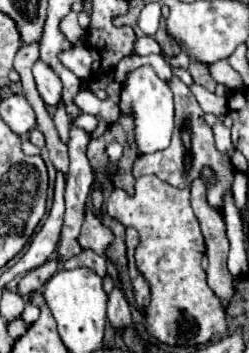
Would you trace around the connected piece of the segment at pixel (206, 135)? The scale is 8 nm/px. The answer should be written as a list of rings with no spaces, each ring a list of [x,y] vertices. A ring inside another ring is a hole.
[[[173,76],[169,80],[169,86],[173,90],[173,96],[175,96],[175,134],[173,134],[173,140],[169,144],[169,148],[165,148],[163,152],[155,152],[155,154],[141,154],[137,160],[135,160],[135,166],[133,166],[133,176],[139,178],[143,174],[155,174],[159,178],[163,178],[165,182],[177,186],[177,188],[187,188],[191,186],[191,182],[201,176],[201,170],[203,168],[211,168],[217,176],[217,180],[213,184],[207,186],[207,202],[215,208],[221,208],[223,206],[223,190],[227,190],[233,182],[233,166],[229,164],[227,158],[223,158],[217,148],[215,148],[215,142],[213,142],[213,130],[211,126],[205,122],[205,114],[199,106],[199,102],[195,100],[195,96],[191,94],[189,86],[185,86],[177,76]]]

